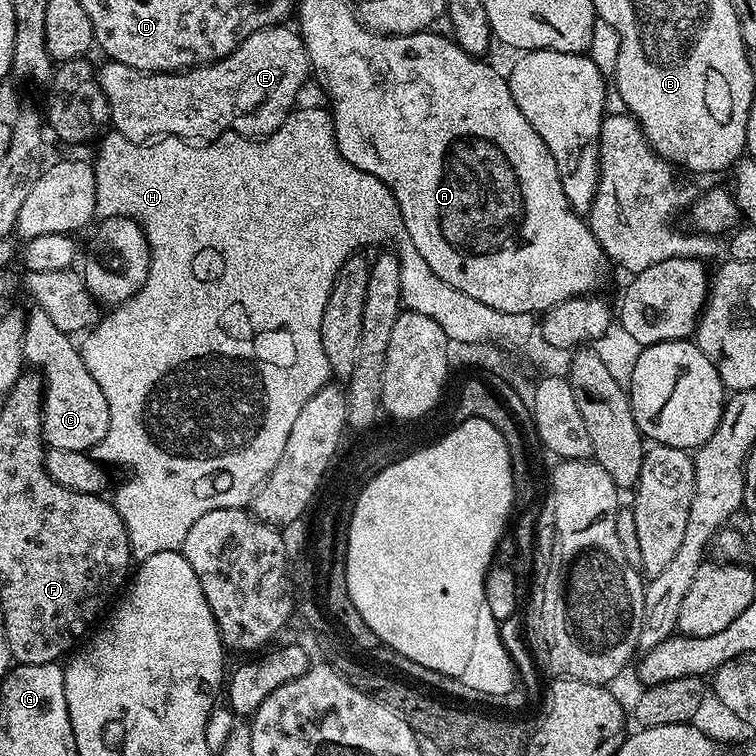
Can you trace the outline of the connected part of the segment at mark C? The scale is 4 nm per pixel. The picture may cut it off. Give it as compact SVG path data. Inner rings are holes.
M33 310L27 313L24 322L24 358L33 369L38 370L44 385L44 417L42 430L44 442L48 448L58 450L78 450L91 453L106 438L106 430L110 430L110 406L104 393L104 388L94 382L94 374L86 370L86 362L82 362L80 349L74 343L73 337L67 332L58 330L50 318L42 311Z

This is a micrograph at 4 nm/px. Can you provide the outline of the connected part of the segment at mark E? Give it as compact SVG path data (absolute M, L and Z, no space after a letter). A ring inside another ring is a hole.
M279 24L255 31L226 58L178 73L144 73L105 61L97 79L109 104L113 129L136 144L165 136L210 142L226 131L263 139L276 132L310 76L300 33L286 27Z

